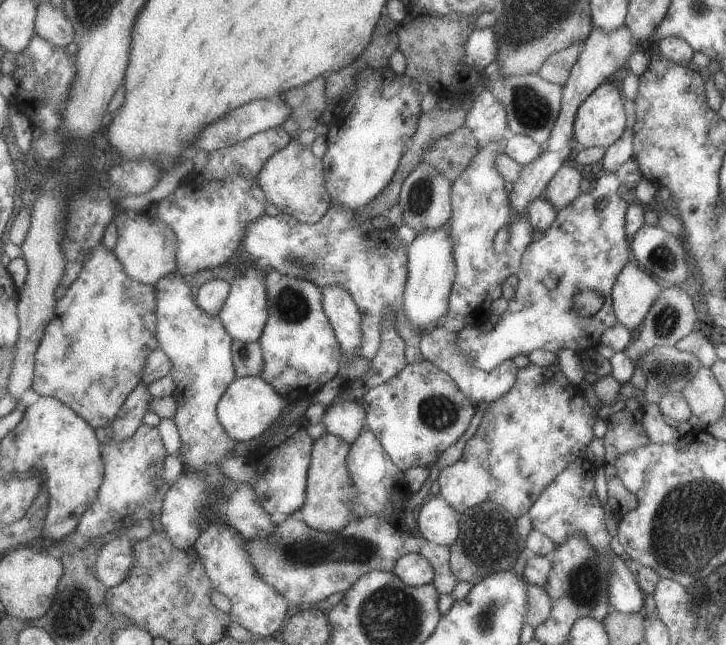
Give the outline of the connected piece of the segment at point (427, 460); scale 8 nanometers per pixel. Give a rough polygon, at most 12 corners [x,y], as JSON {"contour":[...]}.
{"contour":[[427,360],[367,391],[368,425],[404,471],[437,464],[477,404]]}

